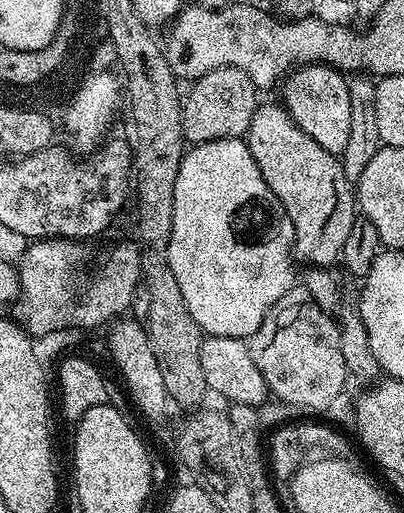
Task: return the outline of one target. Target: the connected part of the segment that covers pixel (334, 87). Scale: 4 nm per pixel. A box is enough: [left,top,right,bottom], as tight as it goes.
[280,63,351,156]

